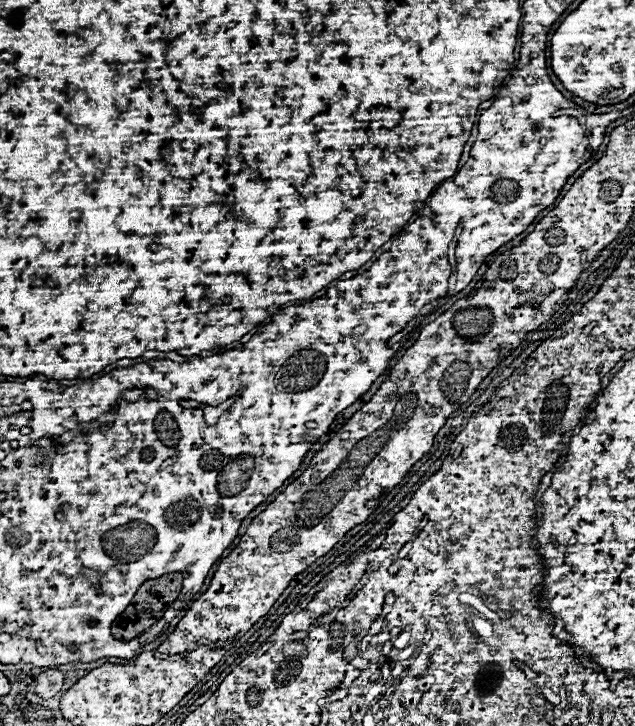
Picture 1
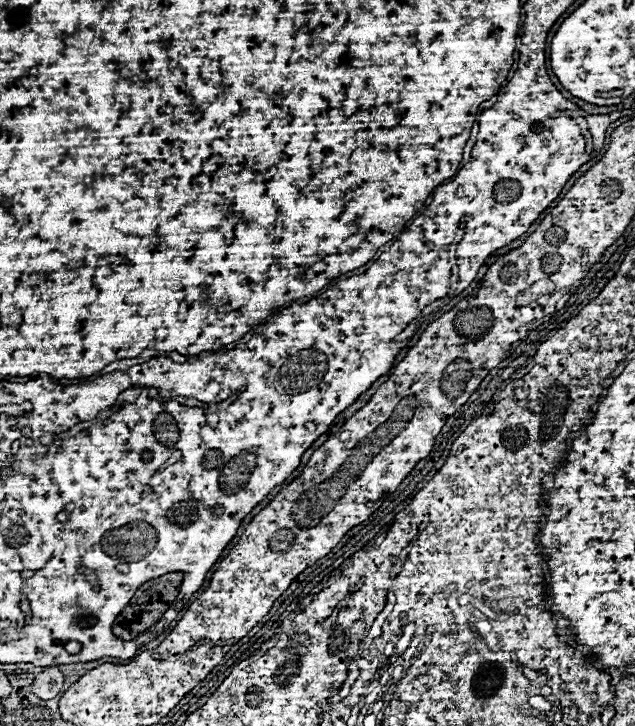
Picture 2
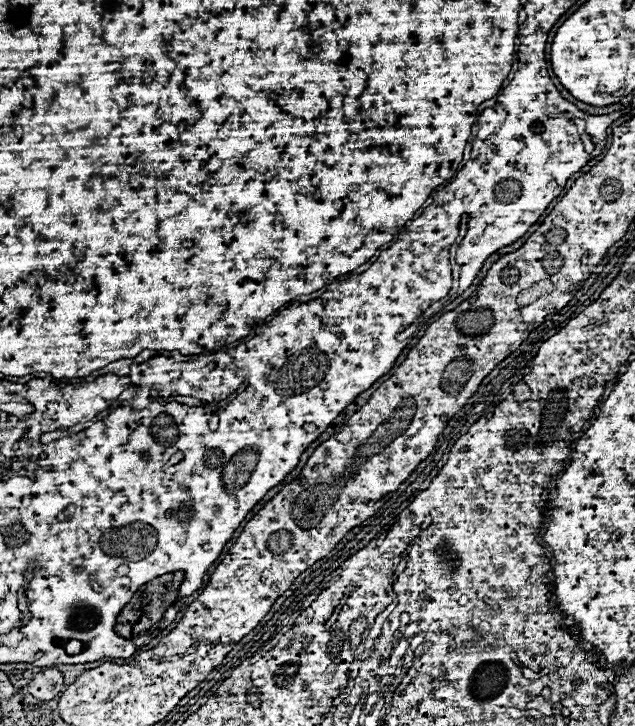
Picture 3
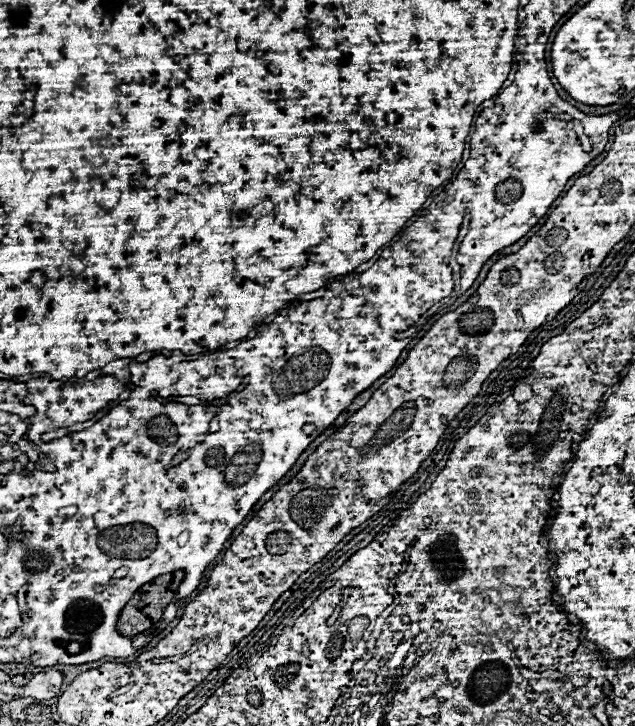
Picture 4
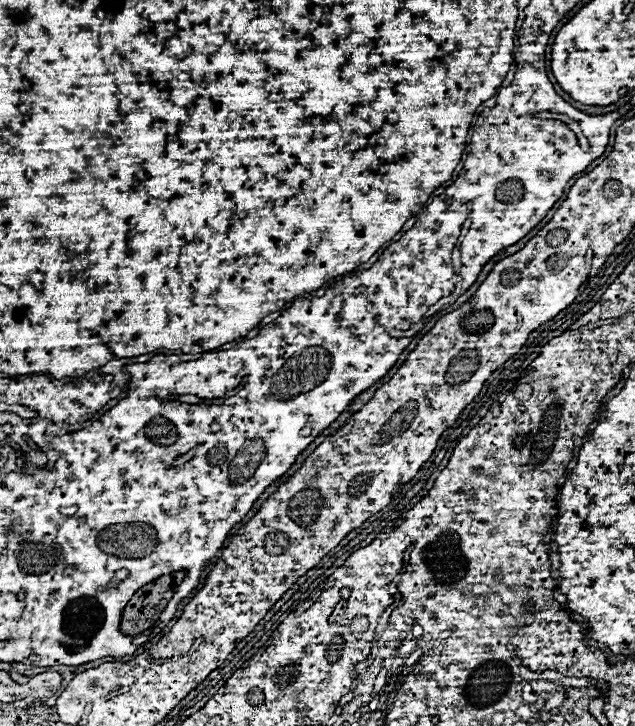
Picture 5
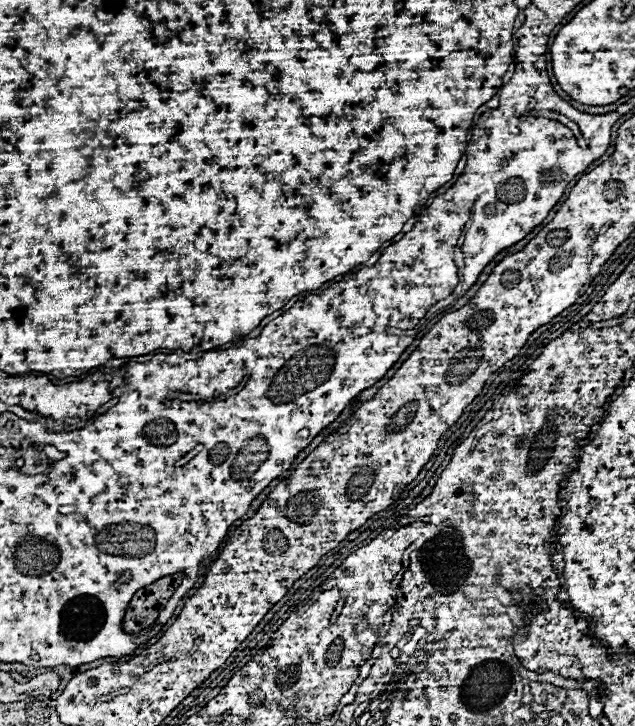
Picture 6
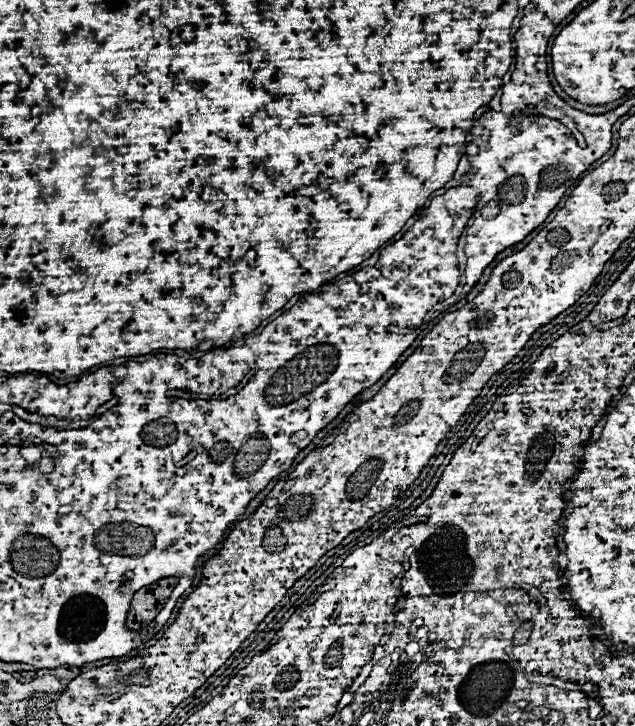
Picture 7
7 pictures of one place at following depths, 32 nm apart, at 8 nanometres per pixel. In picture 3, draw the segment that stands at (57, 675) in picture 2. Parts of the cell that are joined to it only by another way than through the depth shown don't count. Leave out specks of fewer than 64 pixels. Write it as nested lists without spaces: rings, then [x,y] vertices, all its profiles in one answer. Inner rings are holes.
[[[48,668],[46,672],[36,674],[36,698],[52,700],[62,690],[62,672],[56,668]]]

